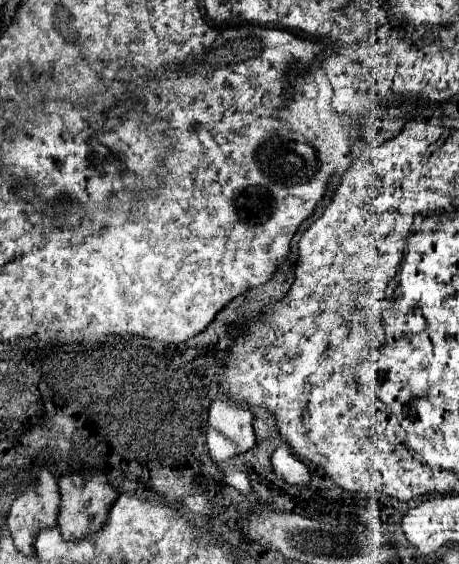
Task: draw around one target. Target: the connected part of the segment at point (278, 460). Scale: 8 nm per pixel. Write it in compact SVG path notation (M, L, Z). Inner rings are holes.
M279 445L273 451L271 463L273 463L275 475L281 481L285 481L289 485L309 485L311 473L309 473L307 465L303 461L299 461L295 455L291 455L287 445Z

